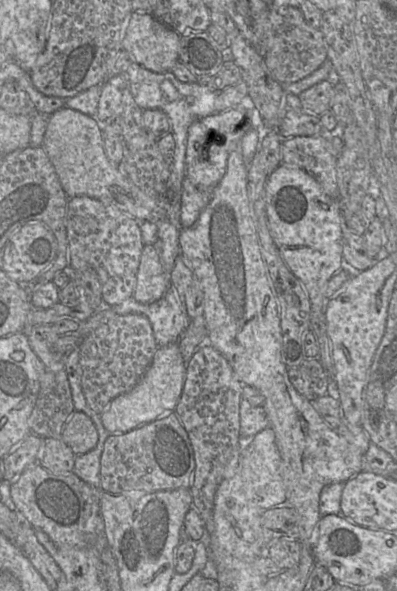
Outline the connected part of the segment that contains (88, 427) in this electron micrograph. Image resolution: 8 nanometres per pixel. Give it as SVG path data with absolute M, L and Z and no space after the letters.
M75 410L66 422L61 438L75 455L79 455L96 446L98 433L92 420L83 412Z

